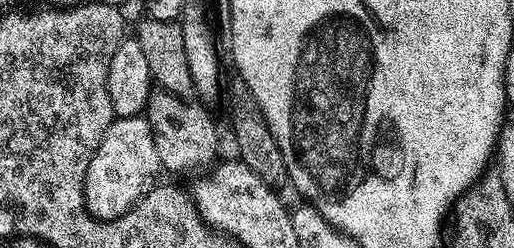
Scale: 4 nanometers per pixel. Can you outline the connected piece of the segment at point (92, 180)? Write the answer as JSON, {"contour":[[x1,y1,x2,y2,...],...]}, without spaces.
{"contour":[[146,116,116,117,101,139,85,175,87,210,102,221,125,216,156,188,155,176,158,173,161,173,161,166,155,135]]}

